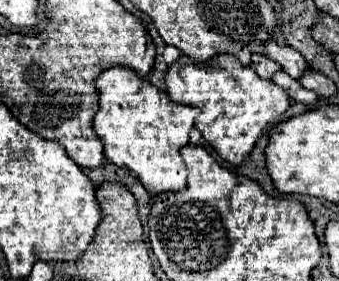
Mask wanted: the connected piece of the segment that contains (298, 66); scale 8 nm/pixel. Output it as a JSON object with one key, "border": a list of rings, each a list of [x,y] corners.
{"border":[[[268,39],[264,43],[264,55],[270,57],[272,61],[276,61],[282,67],[282,71],[286,71],[294,79],[300,79],[300,75],[308,69],[306,61],[302,59],[302,55],[298,55],[298,51],[294,51],[288,45],[278,45],[272,39]]]}

